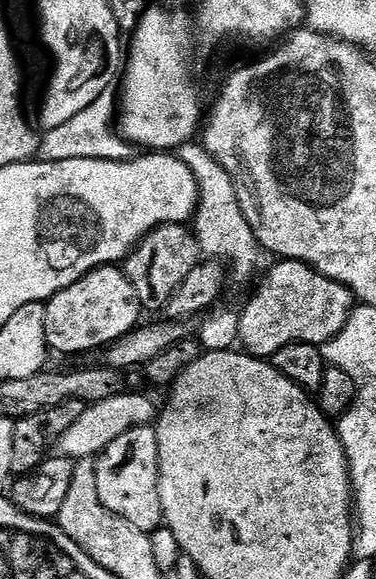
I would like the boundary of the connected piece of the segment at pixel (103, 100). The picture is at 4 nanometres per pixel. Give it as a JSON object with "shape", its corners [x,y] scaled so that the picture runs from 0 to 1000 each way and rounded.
{"shape":[[[298,140],[253,169],[250,178],[178,207],[157,221],[122,226],[101,247],[101,275],[112,280],[165,280],[194,275],[279,275],[295,280],[343,278],[354,269],[351,250],[306,226],[306,202],[316,169],[314,147]]]}

